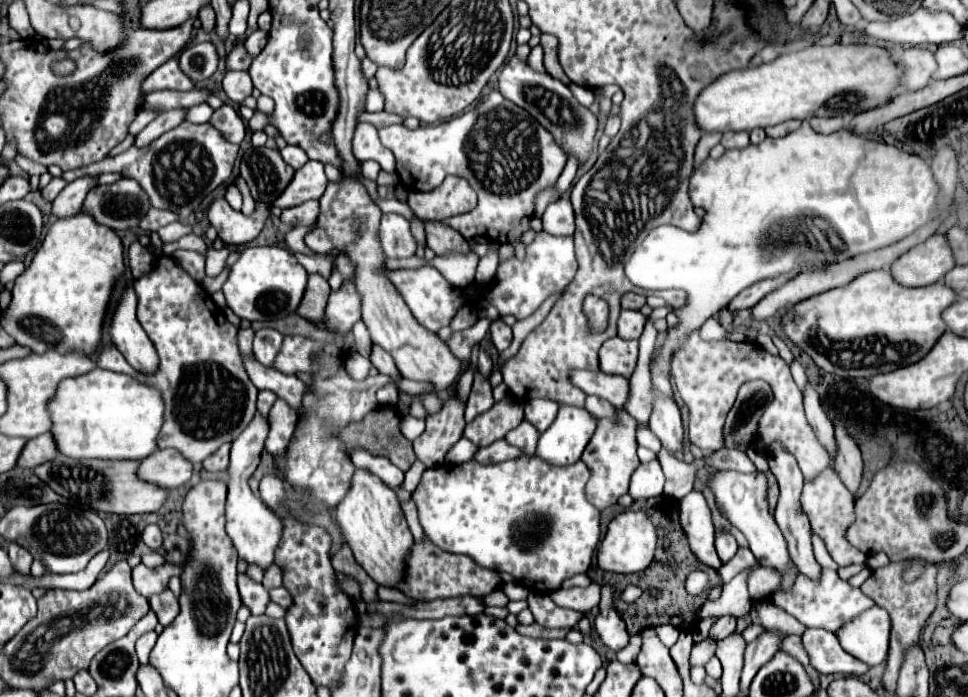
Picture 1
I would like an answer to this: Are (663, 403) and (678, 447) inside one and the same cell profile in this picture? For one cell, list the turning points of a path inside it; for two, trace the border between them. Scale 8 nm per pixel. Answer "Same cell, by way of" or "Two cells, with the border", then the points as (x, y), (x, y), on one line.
Same cell, by way of (673, 441)

